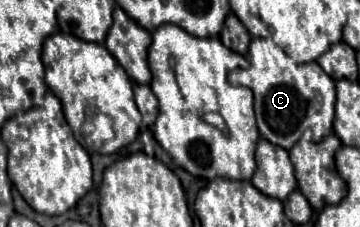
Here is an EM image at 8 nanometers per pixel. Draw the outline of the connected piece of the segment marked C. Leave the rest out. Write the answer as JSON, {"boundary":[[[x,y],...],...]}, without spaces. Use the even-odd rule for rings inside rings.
{"boundary":[[[252,38],[248,62],[250,68],[238,72],[232,82],[248,86],[254,92],[256,122],[266,140],[290,150],[306,130],[312,132],[314,142],[320,142],[332,132],[336,102],[334,80],[328,74],[322,74],[322,68],[316,62],[296,64],[280,46],[270,42],[270,38]]]}

